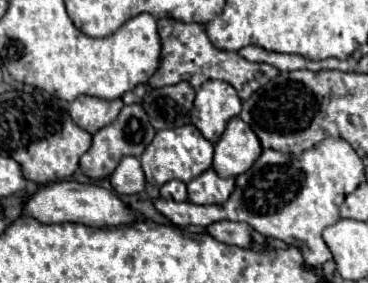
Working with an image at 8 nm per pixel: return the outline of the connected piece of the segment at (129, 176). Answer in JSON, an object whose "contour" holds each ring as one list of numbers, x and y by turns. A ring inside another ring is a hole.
{"contour":[[123,157,119,167,115,169,115,173,111,175,111,185,121,195,145,191,145,175,143,175,139,159]]}

